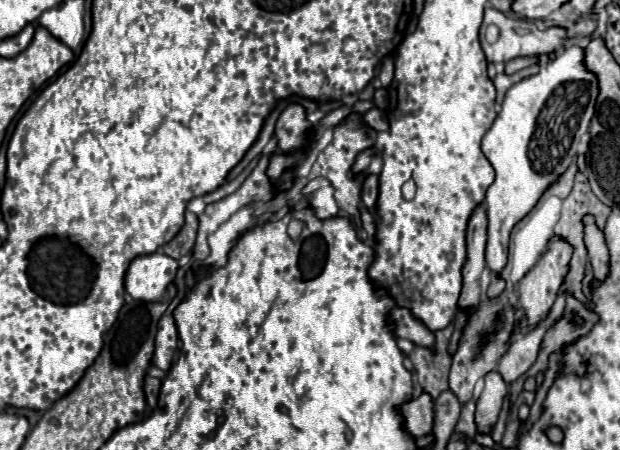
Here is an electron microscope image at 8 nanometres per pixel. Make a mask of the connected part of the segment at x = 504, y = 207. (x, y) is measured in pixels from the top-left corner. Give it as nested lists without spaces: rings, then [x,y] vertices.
[[[571,46],[547,64],[541,66],[541,70],[533,76],[523,78],[521,82],[513,84],[505,100],[501,104],[501,112],[497,114],[497,120],[493,126],[487,130],[483,136],[483,154],[495,168],[495,182],[487,190],[485,206],[487,206],[487,220],[489,220],[489,230],[487,230],[487,266],[491,268],[491,286],[487,290],[487,296],[497,296],[503,292],[505,282],[497,278],[499,270],[507,264],[507,244],[509,244],[509,234],[511,228],[537,204],[541,194],[549,184],[553,184],[569,166],[571,158],[577,154],[577,146],[581,136],[589,130],[589,122],[595,114],[595,100],[599,94],[599,84],[597,76],[587,70],[585,66],[585,50],[581,46]]]

